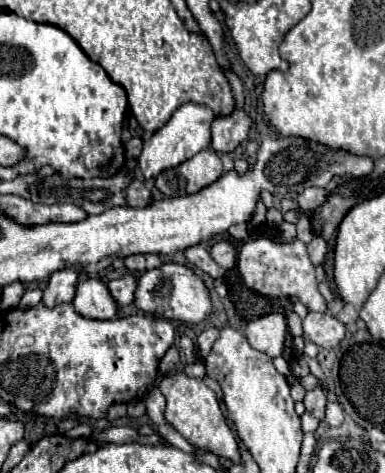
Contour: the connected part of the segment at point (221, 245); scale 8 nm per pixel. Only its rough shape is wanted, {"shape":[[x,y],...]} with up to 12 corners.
{"shape":[[229,241],[211,247],[211,257],[225,269],[233,269],[237,251]]}

